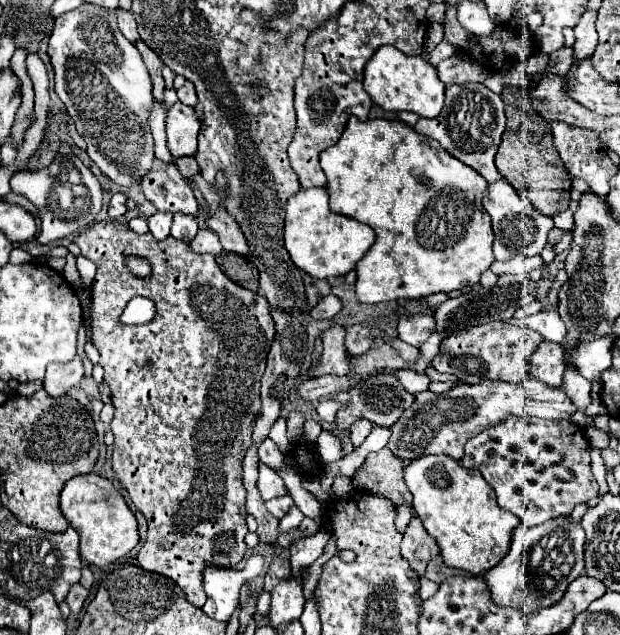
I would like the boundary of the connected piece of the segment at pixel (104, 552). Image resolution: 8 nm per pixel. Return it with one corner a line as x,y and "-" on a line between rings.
95,472
67,480
61,492
61,510
69,520
69,524
79,532
81,538
79,552
87,564
103,568
123,558
139,544
135,514
129,510
121,492
107,478

